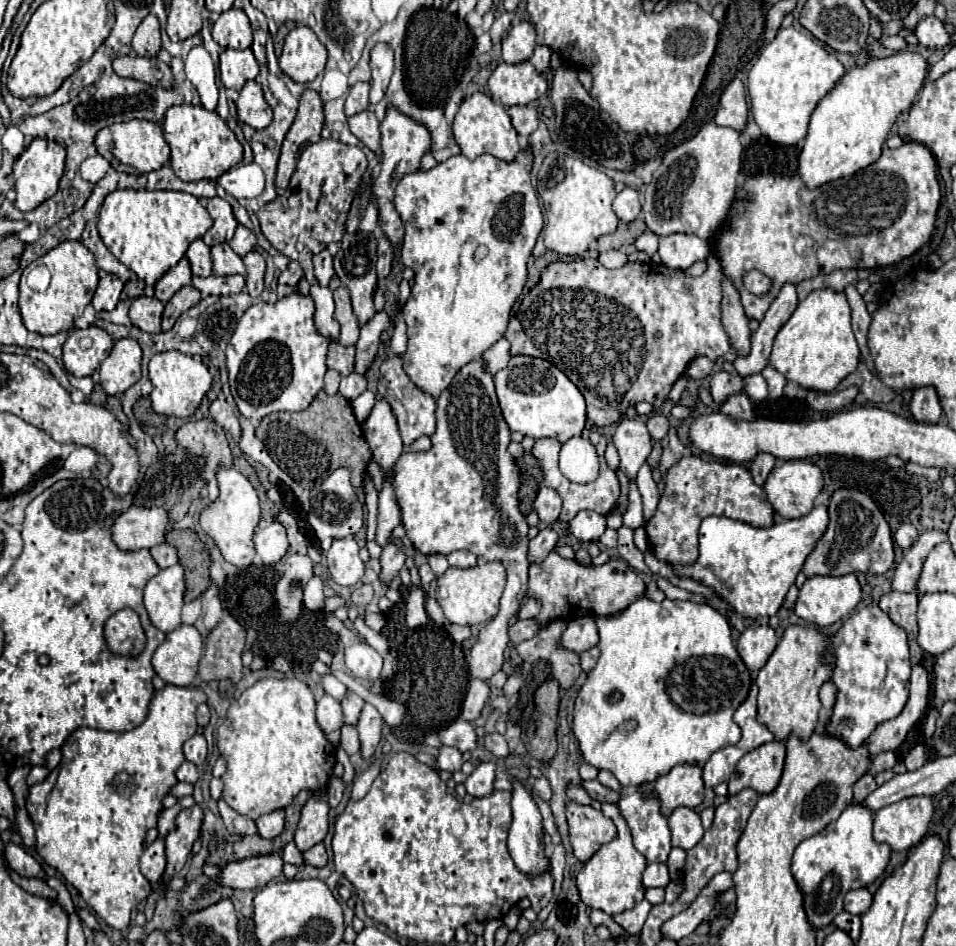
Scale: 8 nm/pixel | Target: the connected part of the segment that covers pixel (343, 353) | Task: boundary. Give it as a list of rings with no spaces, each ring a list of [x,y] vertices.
[[[337,341],[329,343],[329,353],[327,353],[327,367],[339,371],[341,375],[351,375],[353,373],[353,361],[355,361],[355,347],[343,347]]]

